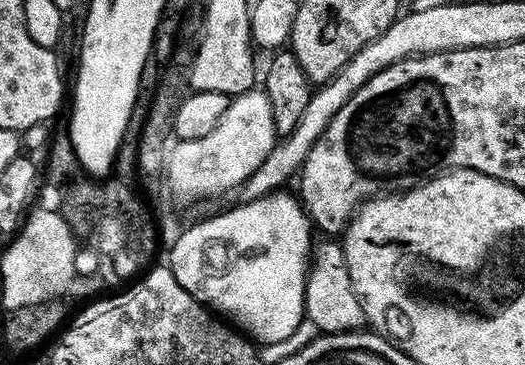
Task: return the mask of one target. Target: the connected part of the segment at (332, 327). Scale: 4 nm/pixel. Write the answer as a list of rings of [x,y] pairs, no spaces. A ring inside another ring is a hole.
[[[322,239],[313,246],[306,274],[305,320],[316,323],[319,334],[352,333],[366,325],[366,316],[360,307],[360,299],[352,287],[348,275],[348,263],[341,244],[334,239]]]

